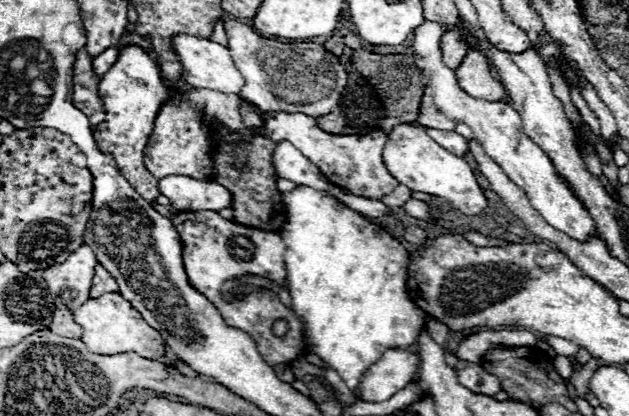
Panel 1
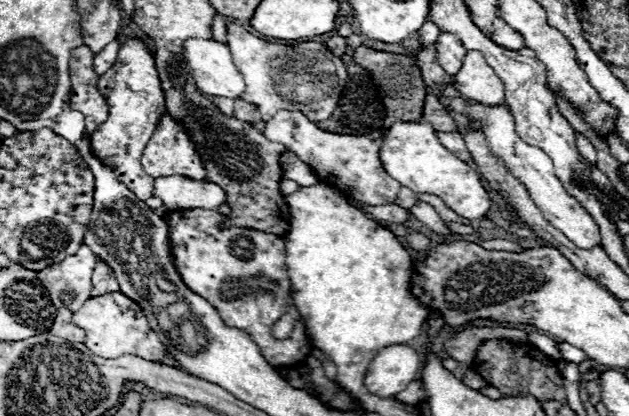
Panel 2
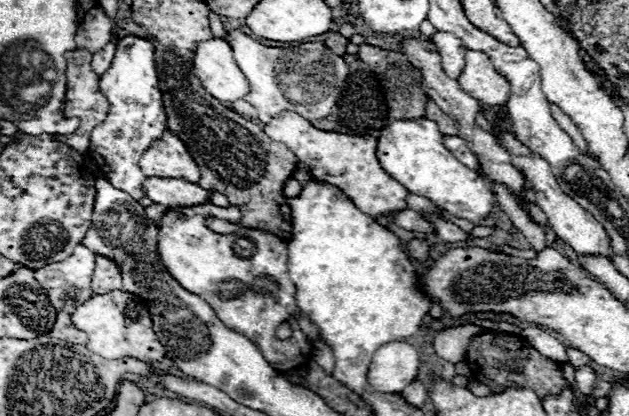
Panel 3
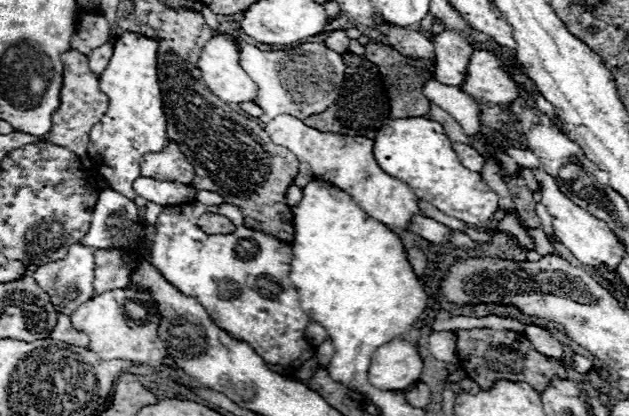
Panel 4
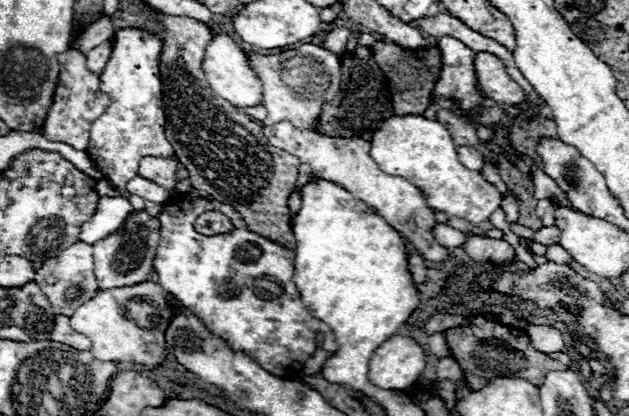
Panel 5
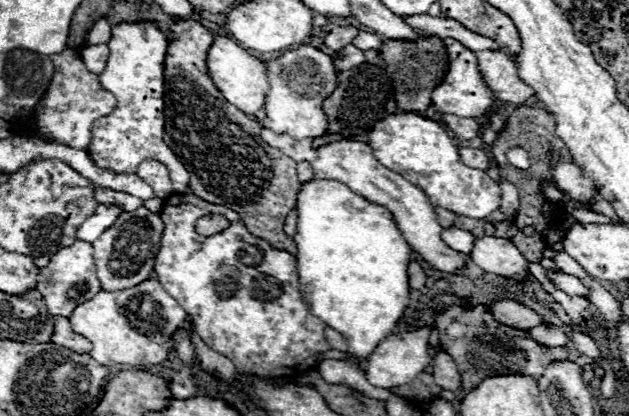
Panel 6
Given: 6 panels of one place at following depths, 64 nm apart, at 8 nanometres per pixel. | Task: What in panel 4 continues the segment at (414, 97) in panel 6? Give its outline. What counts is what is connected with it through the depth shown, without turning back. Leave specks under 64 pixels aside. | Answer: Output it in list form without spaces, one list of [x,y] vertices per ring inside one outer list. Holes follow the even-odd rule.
[[[372,42],[366,44],[366,54],[364,54],[372,64],[378,66],[378,70],[382,70],[384,82],[386,82],[386,90],[388,90],[388,98],[390,98],[390,114],[392,118],[408,118],[408,116],[426,116],[430,110],[430,100],[424,96],[424,84],[432,78],[432,74],[418,66],[414,68],[410,58],[406,58],[404,54],[400,54],[398,50],[394,50],[392,46],[380,44],[380,42]]]

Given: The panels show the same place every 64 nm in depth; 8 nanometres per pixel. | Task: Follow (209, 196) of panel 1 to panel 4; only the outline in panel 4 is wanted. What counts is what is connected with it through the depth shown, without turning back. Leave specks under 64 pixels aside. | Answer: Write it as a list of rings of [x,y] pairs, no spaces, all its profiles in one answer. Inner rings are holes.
[[[140,176],[138,180],[134,180],[132,190],[154,202],[160,206],[174,206],[174,204],[182,204],[182,202],[194,202],[194,194],[196,190],[188,184],[176,184],[176,182],[164,182],[164,180],[154,180],[154,178],[144,178]]]

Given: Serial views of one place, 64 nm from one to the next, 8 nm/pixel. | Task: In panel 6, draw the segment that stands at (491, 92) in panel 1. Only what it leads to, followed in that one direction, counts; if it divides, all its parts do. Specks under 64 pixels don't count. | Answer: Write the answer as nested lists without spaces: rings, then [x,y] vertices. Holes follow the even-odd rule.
[[[500,46],[498,50],[480,50],[476,52],[476,56],[480,72],[484,74],[482,78],[498,100],[524,104],[534,96],[534,90],[518,78],[516,60],[504,46]]]

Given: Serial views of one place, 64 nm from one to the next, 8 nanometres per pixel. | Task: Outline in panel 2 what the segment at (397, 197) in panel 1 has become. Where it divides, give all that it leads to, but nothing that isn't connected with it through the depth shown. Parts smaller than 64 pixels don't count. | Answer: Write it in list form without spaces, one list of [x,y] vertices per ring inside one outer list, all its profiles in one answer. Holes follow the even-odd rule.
[[[402,186],[400,194],[398,194],[398,198],[396,198],[396,204],[402,206],[402,208],[410,208],[410,206],[414,206],[414,202],[420,202],[418,194],[412,192],[410,188],[404,188],[404,186]]]

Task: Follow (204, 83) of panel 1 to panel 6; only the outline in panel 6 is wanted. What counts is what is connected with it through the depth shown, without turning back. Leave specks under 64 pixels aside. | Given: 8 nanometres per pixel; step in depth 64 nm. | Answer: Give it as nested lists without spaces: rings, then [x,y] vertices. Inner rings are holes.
[[[226,36],[214,38],[214,44],[208,50],[208,74],[216,82],[216,88],[224,94],[224,98],[244,114],[256,114],[260,108],[264,108],[266,94],[270,88],[266,64],[260,58],[246,52],[234,40]]]

